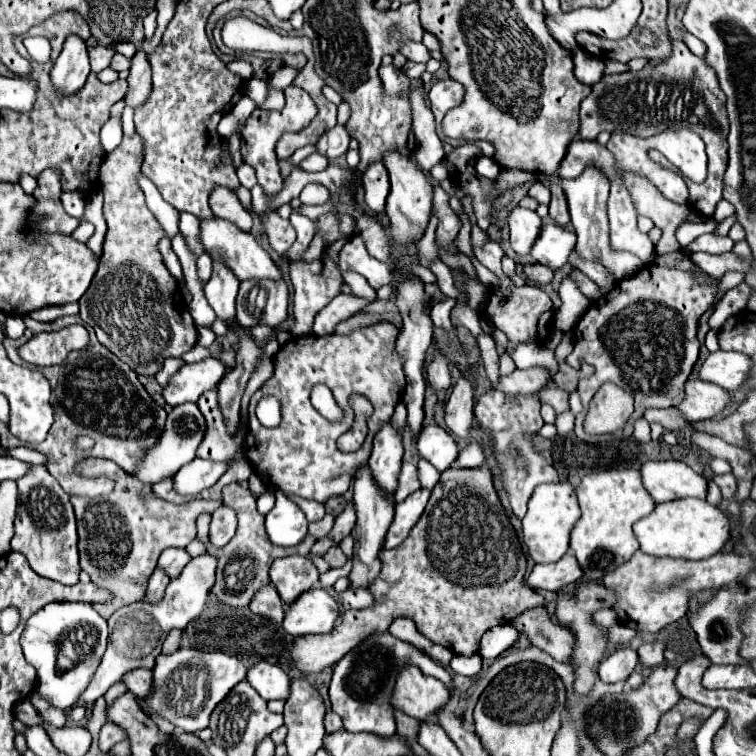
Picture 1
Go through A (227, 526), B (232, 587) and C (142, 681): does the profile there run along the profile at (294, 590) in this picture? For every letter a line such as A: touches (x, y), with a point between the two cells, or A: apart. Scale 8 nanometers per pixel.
A: apart
B: touches (276, 559)
C: apart

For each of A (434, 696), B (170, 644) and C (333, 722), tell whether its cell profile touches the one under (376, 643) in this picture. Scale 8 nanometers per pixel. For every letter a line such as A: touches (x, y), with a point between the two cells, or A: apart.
A: touches (422, 672)
B: apart
C: touches (339, 717)

